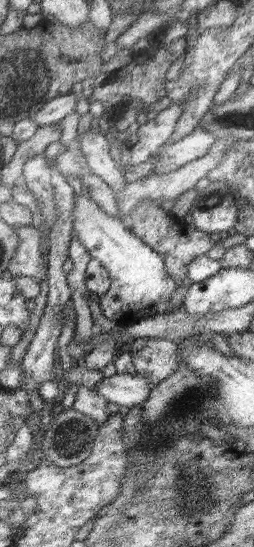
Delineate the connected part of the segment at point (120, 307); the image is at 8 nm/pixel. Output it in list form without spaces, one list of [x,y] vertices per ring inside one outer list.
[[[74,196],[73,228],[91,258],[95,258],[112,277],[112,286],[99,298],[99,308],[109,319],[125,325],[155,315],[171,312],[169,297],[177,289],[176,282],[167,274],[163,258],[138,236],[124,227],[123,221],[109,216],[89,196]]]

